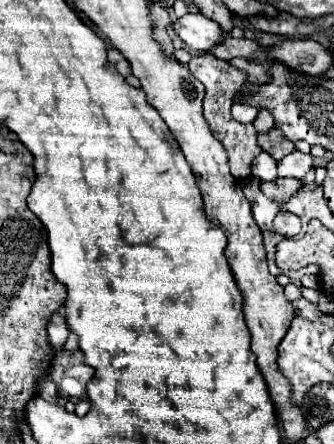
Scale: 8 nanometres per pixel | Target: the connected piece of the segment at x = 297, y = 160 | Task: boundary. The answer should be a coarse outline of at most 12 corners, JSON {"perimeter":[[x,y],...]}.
{"perimeter":[[293,151],[279,161],[279,177],[301,179],[313,157]]}

